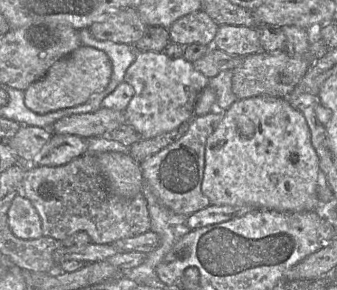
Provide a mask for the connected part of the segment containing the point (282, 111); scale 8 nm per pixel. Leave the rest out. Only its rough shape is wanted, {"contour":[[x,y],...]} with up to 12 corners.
{"contour":[[287,98],[237,99],[208,137],[212,205],[317,210],[318,156]]}

